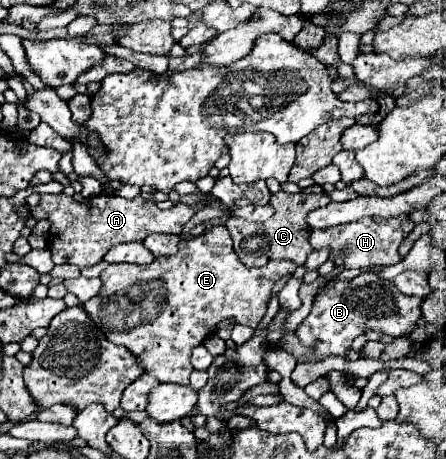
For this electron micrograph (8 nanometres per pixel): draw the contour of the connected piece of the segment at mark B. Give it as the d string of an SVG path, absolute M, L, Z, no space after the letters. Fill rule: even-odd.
M360 273L348 283L334 283L314 299L312 313L296 329L298 339L316 349L316 359L320 361L326 355L346 355L354 337L362 335L368 329L380 333L402 337L412 333L418 327L422 299L402 295L392 281L380 279L374 273ZM358 291L358 295L356 295Z

